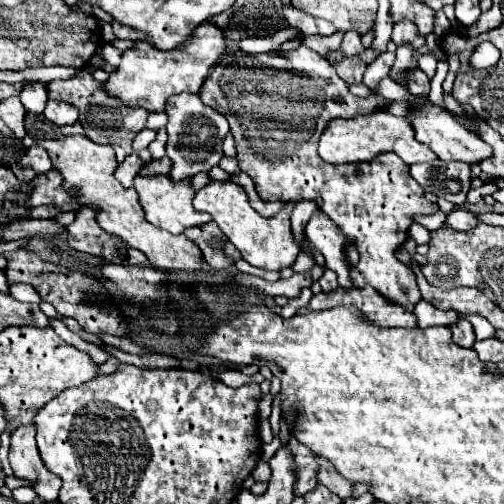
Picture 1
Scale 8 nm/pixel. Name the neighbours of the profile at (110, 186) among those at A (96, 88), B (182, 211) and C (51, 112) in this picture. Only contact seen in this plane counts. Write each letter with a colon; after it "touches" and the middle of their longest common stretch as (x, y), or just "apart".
A: touches (97, 142)
B: touches (151, 222)
C: touches (51, 121)

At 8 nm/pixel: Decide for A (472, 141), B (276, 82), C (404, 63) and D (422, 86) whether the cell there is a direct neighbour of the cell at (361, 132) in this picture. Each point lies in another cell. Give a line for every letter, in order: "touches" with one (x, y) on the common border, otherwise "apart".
A: touches (420, 141)
B: touches (355, 162)
C: apart
D: apart

